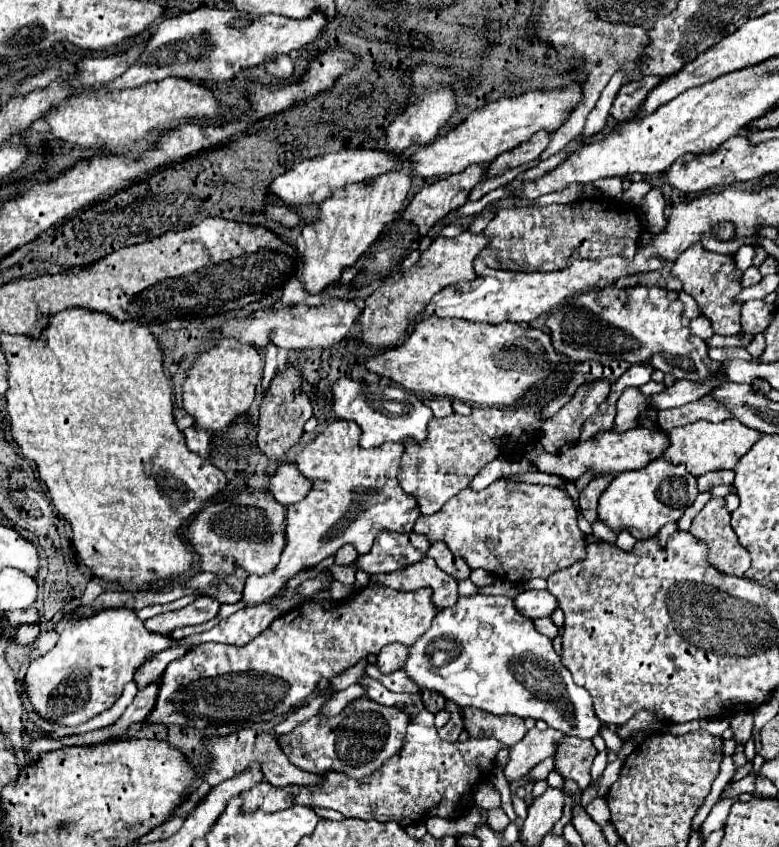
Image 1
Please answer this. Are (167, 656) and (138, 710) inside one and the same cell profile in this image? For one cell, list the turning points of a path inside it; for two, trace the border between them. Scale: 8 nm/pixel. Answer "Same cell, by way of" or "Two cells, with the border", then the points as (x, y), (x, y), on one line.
Two cells, with the border (139, 691), (143, 690), (144, 688), (146, 688), (146, 686), (149, 686), (152, 682), (155, 682), (157, 679), (159, 679)

